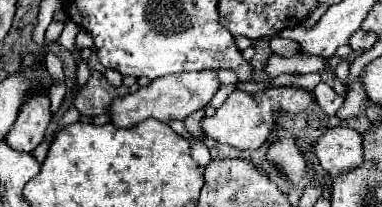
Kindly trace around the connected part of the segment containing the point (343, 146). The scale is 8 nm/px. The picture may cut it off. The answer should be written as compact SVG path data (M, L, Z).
M345 125L329 127L315 141L313 153L319 161L319 165L331 177L335 177L341 171L349 171L349 169L361 165L361 161L363 161L361 135L355 129L349 129Z

